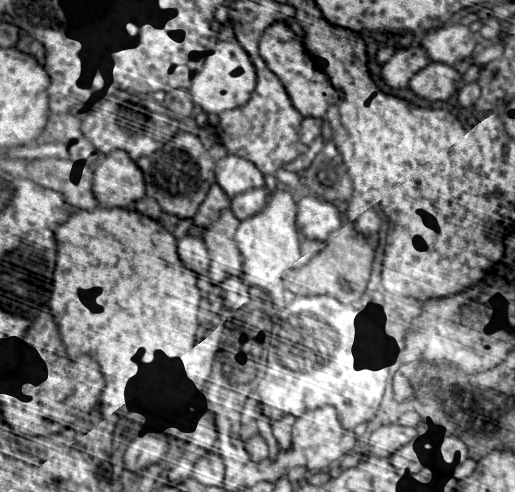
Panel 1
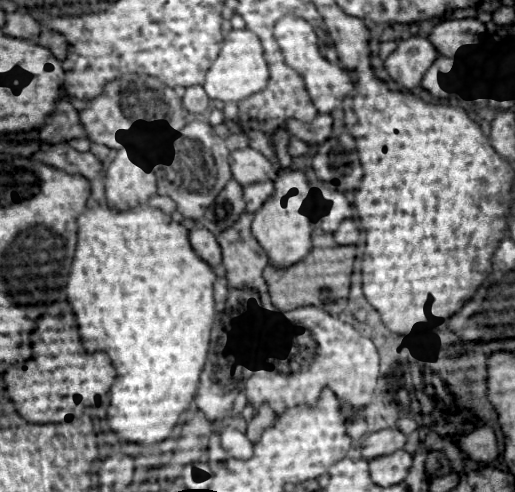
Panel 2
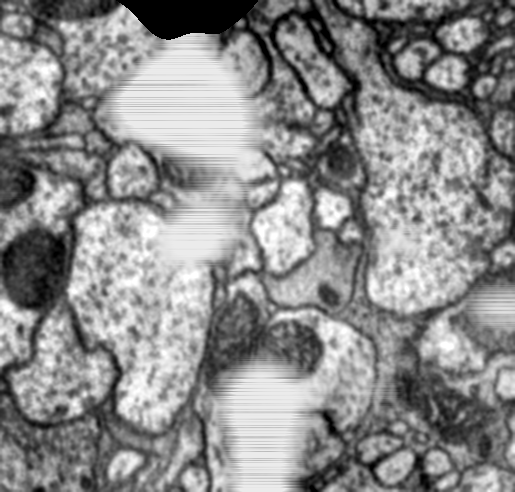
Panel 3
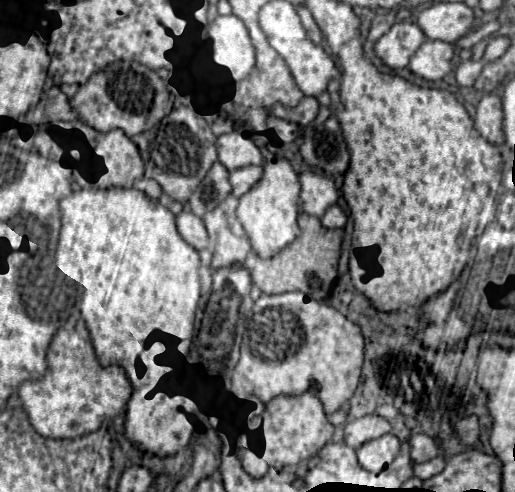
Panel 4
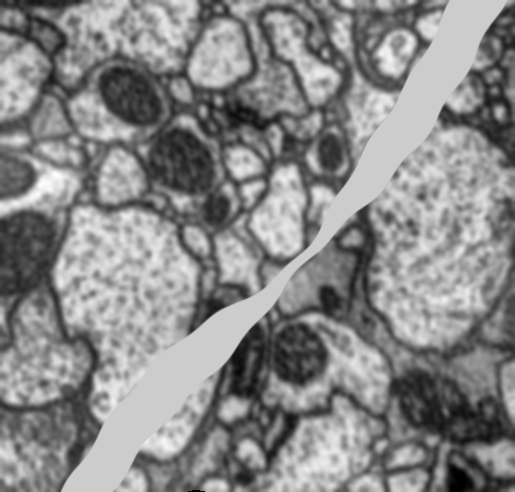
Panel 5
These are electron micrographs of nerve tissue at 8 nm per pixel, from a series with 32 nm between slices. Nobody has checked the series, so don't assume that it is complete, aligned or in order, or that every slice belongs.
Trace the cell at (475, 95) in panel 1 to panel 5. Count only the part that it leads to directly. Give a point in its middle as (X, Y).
(501, 115)

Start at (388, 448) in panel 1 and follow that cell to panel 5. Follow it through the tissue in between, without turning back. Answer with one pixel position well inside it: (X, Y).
(413, 455)

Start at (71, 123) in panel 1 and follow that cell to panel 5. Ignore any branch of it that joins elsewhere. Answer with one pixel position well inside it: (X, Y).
(49, 121)

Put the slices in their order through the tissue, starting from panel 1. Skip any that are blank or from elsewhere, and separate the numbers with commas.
1, 3, 4, 2, 5

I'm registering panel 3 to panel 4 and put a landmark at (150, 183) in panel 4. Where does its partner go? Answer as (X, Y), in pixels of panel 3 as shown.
(164, 198)

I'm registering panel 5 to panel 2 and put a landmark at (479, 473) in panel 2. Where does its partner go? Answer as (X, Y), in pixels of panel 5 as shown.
(500, 489)

